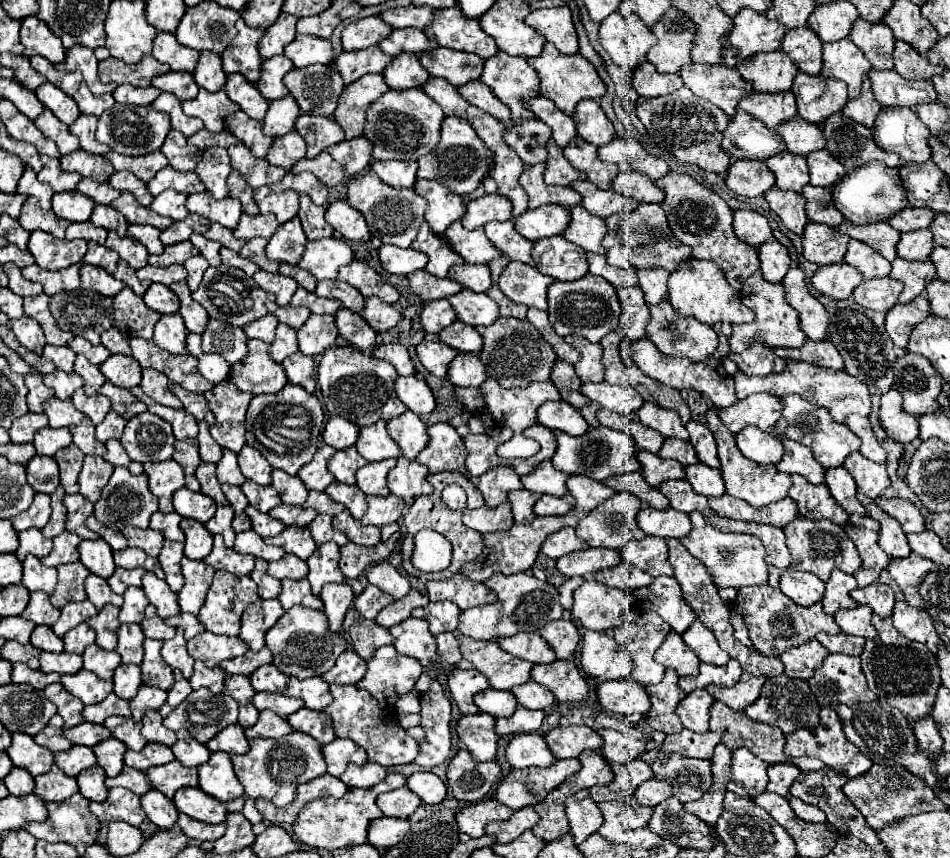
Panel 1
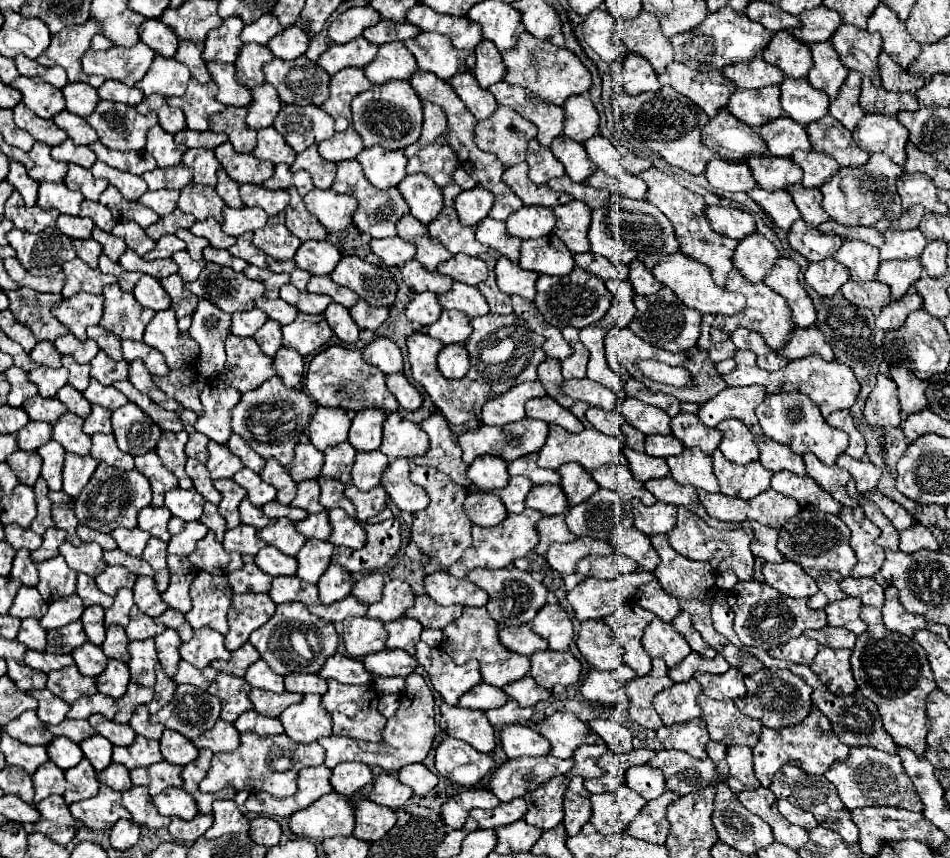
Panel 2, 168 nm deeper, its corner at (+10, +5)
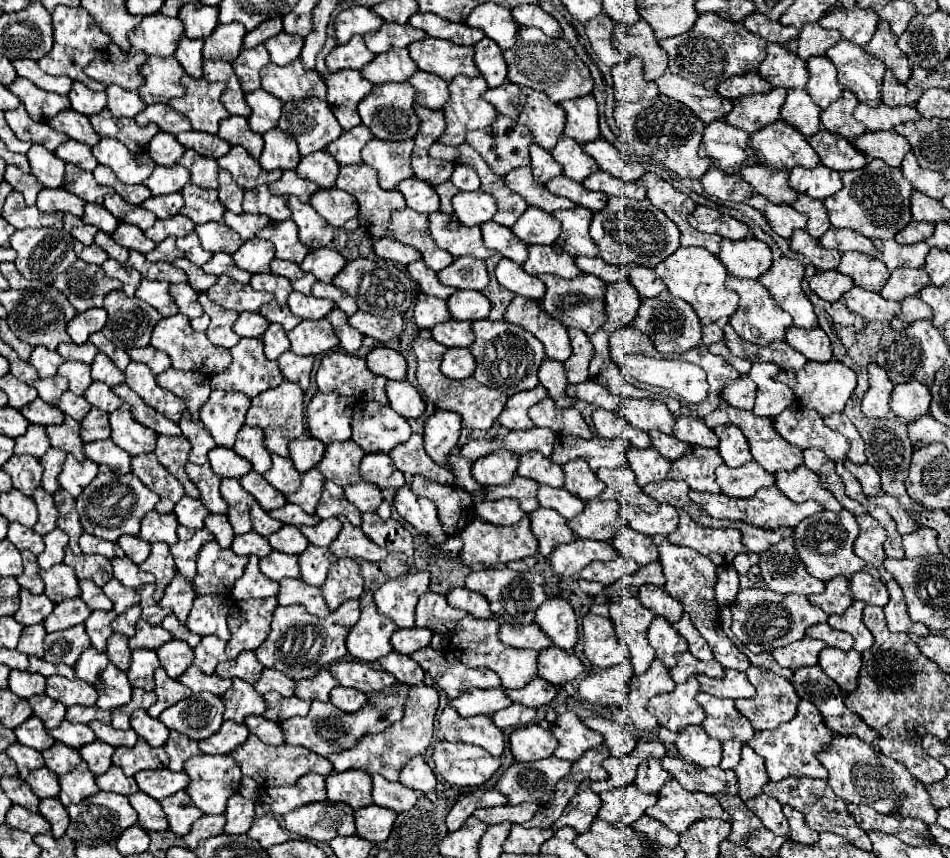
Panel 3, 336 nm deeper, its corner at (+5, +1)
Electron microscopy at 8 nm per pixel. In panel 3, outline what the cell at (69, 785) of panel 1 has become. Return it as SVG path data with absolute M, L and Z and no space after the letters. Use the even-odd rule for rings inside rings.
M42 767L42 769L34 769L34 773L28 775L28 785L32 787L32 791L40 797L40 799L46 799L46 797L58 797L60 793L60 781L58 781L58 775L52 773L50 769Z

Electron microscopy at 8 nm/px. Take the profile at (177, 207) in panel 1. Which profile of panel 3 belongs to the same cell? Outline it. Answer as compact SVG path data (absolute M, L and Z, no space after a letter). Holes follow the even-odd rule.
M170 193L170 195L160 195L160 197L150 197L142 203L144 209L152 211L158 219L170 219L180 213L184 205L182 193Z

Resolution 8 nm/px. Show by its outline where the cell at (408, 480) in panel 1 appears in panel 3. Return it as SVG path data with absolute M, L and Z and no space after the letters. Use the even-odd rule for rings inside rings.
M408 485L400 487L394 495L394 507L404 521L416 527L424 535L440 535L442 527L438 525L436 507L430 499L420 499L412 493Z

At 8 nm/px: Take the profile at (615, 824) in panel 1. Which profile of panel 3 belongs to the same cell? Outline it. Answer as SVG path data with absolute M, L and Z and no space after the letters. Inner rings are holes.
M632 783L620 789L610 789L602 793L600 799L602 807L598 811L598 819L604 819L614 827L630 827L656 803L656 795L640 793Z

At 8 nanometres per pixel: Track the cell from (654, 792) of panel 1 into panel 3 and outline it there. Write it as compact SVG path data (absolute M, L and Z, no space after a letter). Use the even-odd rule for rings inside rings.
M650 759L644 761L638 767L634 785L642 791L642 793L650 793L650 795L658 795L658 791L664 787L664 783L668 781L668 773L662 769L658 759Z

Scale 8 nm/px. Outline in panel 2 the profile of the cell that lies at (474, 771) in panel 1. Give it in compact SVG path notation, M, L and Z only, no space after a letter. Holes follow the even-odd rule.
M445 737L435 753L435 767L439 775L447 777L455 785L475 787L489 771L495 761L487 753L479 753L469 743L453 737Z

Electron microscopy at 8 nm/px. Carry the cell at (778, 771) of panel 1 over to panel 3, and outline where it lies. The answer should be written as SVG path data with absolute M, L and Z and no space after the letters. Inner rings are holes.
M800 701L798 713L792 721L788 721L786 725L780 725L774 731L756 731L756 737L752 737L752 741L748 741L748 745L760 757L764 757L766 773L768 773L770 781L782 781L786 777L802 777L802 775L816 777L816 779L828 779L824 765L818 761L818 753L824 751L832 739L834 739L834 735L824 725L824 719L822 719L820 711L816 709L816 705L810 701ZM796 745L812 745L812 749L808 751L808 747L796 747Z

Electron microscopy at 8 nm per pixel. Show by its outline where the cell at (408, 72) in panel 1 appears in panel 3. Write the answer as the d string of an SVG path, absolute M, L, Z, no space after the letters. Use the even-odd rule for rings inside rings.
M390 49L386 53L380 53L370 61L368 65L362 67L362 75L374 83L388 83L388 81L408 81L408 77L414 75L418 67L408 55L408 49Z

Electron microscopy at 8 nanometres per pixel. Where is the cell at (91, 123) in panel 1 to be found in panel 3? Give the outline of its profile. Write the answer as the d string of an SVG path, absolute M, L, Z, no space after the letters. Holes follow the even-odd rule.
M66 109L66 111L58 113L58 115L52 117L48 123L52 125L52 129L62 131L62 133L66 133L70 139L80 141L80 143L84 143L84 145L88 145L88 147L94 147L94 145L100 141L98 133L96 133L96 131L92 129L92 125L90 125L90 119L88 119L86 115L74 113L74 109Z

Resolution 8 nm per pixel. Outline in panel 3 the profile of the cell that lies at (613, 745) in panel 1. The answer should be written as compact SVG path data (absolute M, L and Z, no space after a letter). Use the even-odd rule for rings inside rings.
M590 717L584 721L584 725L592 731L604 735L604 743L614 757L624 757L636 747L636 739L628 731L624 731L620 725L616 725L614 721Z

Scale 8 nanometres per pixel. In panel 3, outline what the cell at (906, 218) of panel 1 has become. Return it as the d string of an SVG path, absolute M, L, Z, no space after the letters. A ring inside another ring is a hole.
M912 221L908 223L898 235L896 241L902 245L910 245L910 243L918 243L924 241L926 237L930 237L930 233L934 231L934 225L928 221Z

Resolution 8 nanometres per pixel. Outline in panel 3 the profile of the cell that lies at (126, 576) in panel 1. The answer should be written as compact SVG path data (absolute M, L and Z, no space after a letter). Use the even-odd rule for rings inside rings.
M110 579L102 589L108 595L108 599L112 599L116 613L124 613L130 605L136 605L140 601L140 595L136 589L130 589L116 579Z

